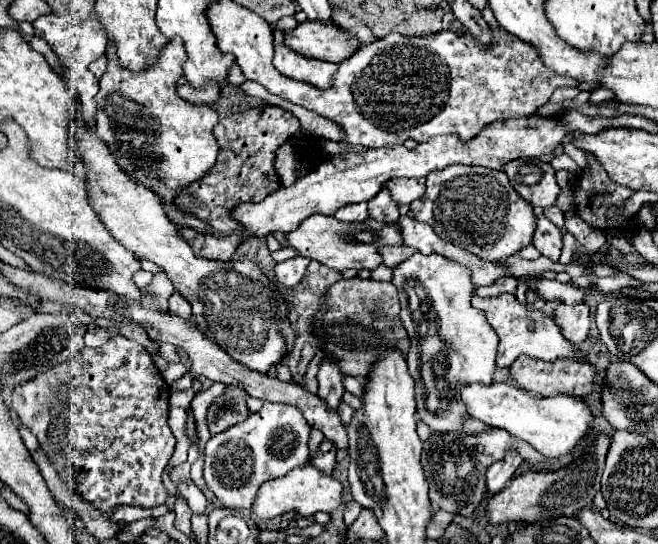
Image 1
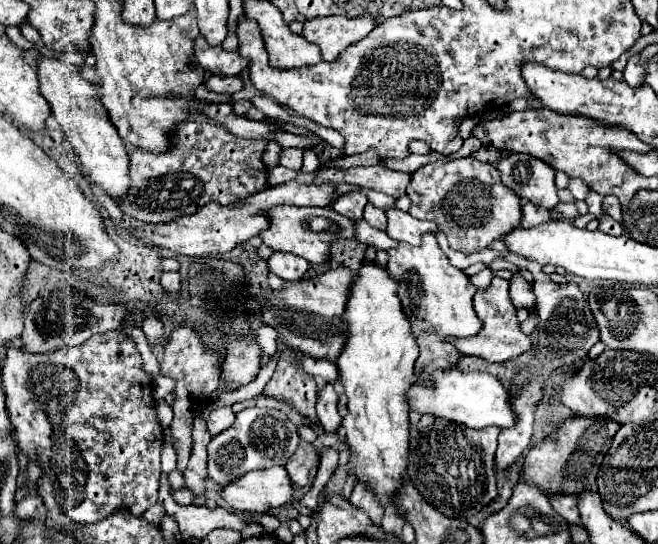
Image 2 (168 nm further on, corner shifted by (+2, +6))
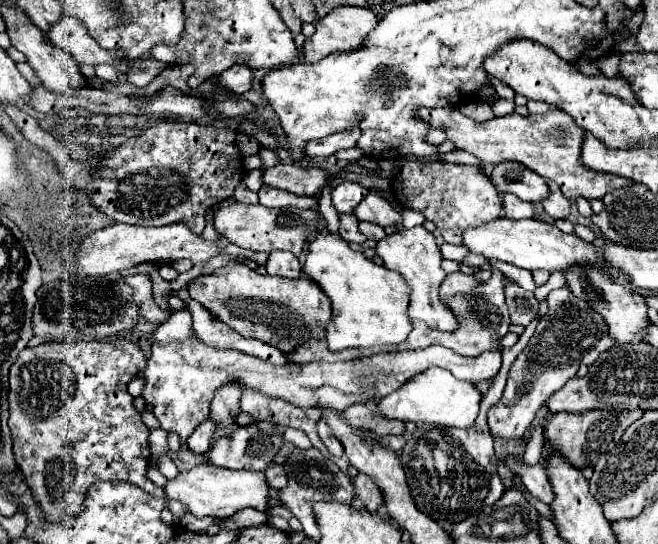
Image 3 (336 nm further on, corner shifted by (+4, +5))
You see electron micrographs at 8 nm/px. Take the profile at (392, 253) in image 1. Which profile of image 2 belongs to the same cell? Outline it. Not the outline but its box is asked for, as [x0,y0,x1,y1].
[356,221,396,251]

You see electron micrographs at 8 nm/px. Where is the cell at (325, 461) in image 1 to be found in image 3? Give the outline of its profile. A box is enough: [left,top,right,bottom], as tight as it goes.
[266,464,286,490]

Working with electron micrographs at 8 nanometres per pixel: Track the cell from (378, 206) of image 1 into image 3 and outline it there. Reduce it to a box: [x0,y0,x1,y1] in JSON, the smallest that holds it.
[360,222,386,240]

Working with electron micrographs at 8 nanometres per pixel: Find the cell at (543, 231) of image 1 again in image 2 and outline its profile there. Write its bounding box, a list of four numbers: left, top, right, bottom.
[522,203,550,227]

